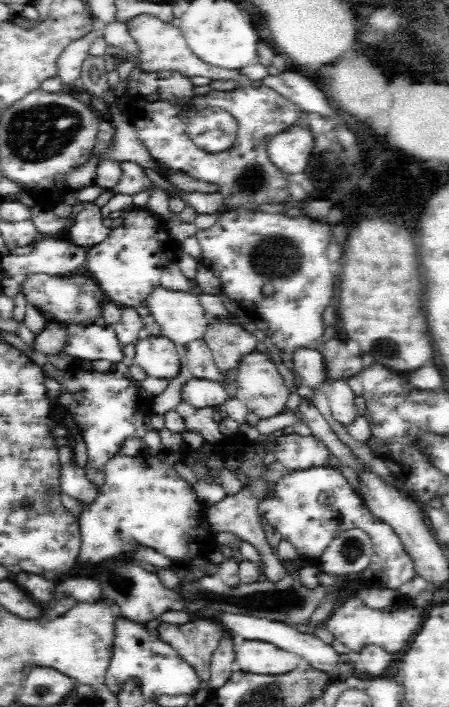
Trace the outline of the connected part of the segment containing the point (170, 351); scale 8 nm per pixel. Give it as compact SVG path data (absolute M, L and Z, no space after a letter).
M148 336L148 340L142 340L136 344L136 360L148 376L168 380L180 376L182 368L182 350L164 336Z

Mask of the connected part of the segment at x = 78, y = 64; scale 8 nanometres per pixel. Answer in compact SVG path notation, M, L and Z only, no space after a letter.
M92 18L92 20L94 20L94 30L90 34L86 34L84 38L80 38L78 42L70 42L64 48L64 52L60 54L60 60L58 60L58 78L62 80L62 84L68 86L68 90L72 90L72 82L80 78L82 64L90 56L88 50L94 44L94 40L96 38L104 38L106 22L102 22L100 18Z

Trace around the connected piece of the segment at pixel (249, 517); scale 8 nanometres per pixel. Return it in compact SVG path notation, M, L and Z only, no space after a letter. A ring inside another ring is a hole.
M264 478L250 480L250 486L244 488L242 494L238 494L238 496L226 496L226 498L220 500L218 504L204 508L202 526L212 528L212 532L214 532L216 536L218 536L218 534L224 534L224 532L230 532L230 534L234 534L236 538L242 538L244 542L250 542L252 546L256 546L256 550L262 554L262 560L264 560L264 562L262 562L262 564L264 564L262 580L276 584L276 582L284 580L284 576L288 576L288 572L286 572L286 566L276 560L274 550L272 550L272 546L266 542L266 532L264 532L262 524L260 524L262 518L260 518L260 514L258 514L258 502L262 502L262 498L264 498L264 494L266 494L266 488L268 488L268 482L266 482ZM252 492L254 492L256 498L252 496Z

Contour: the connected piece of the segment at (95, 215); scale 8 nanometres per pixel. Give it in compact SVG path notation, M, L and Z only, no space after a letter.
M90 204L88 210L80 212L74 226L66 232L66 240L78 248L94 248L110 236L110 228L104 226L102 208Z

